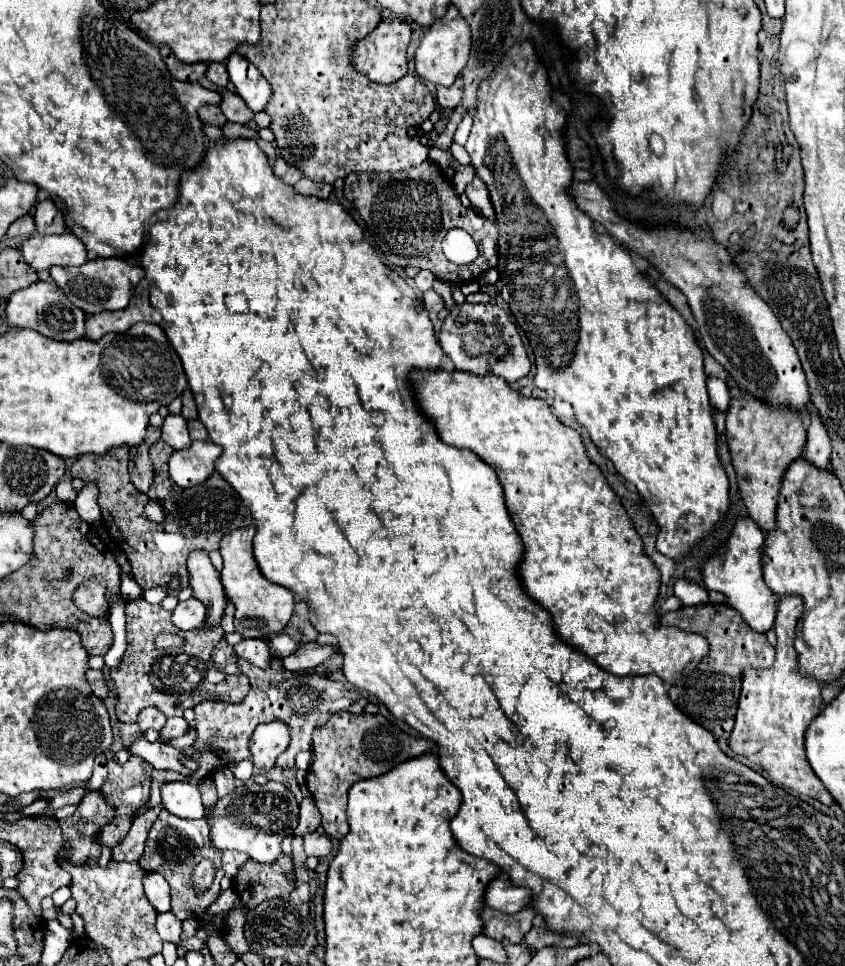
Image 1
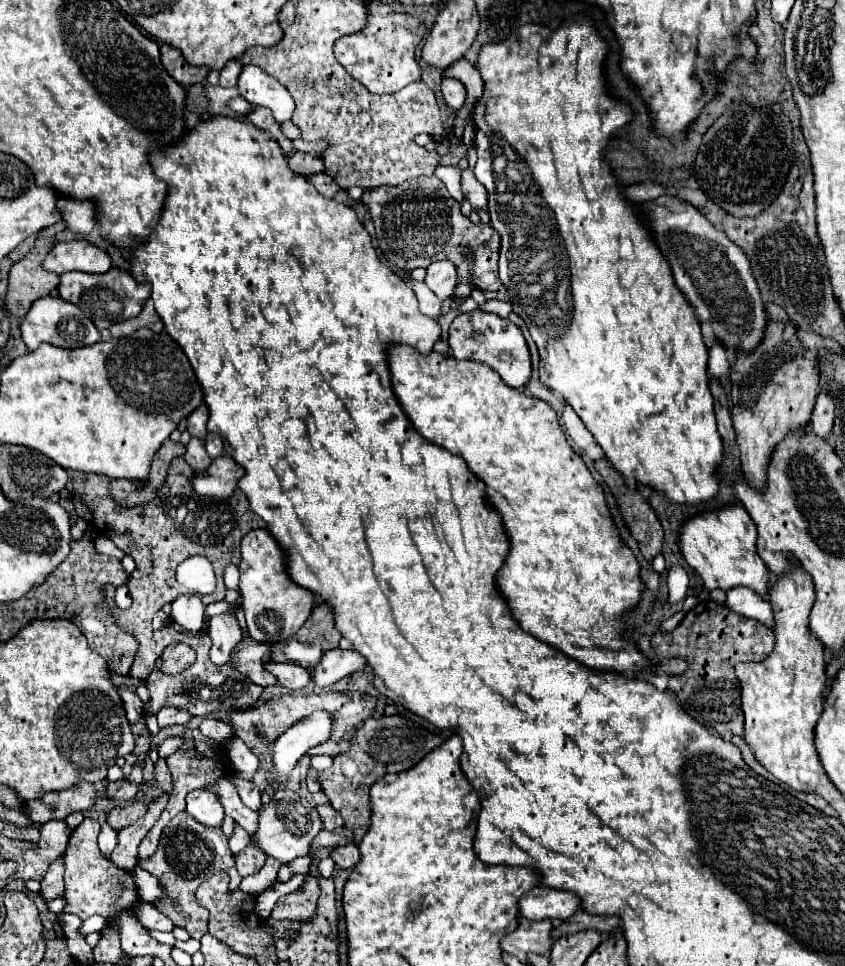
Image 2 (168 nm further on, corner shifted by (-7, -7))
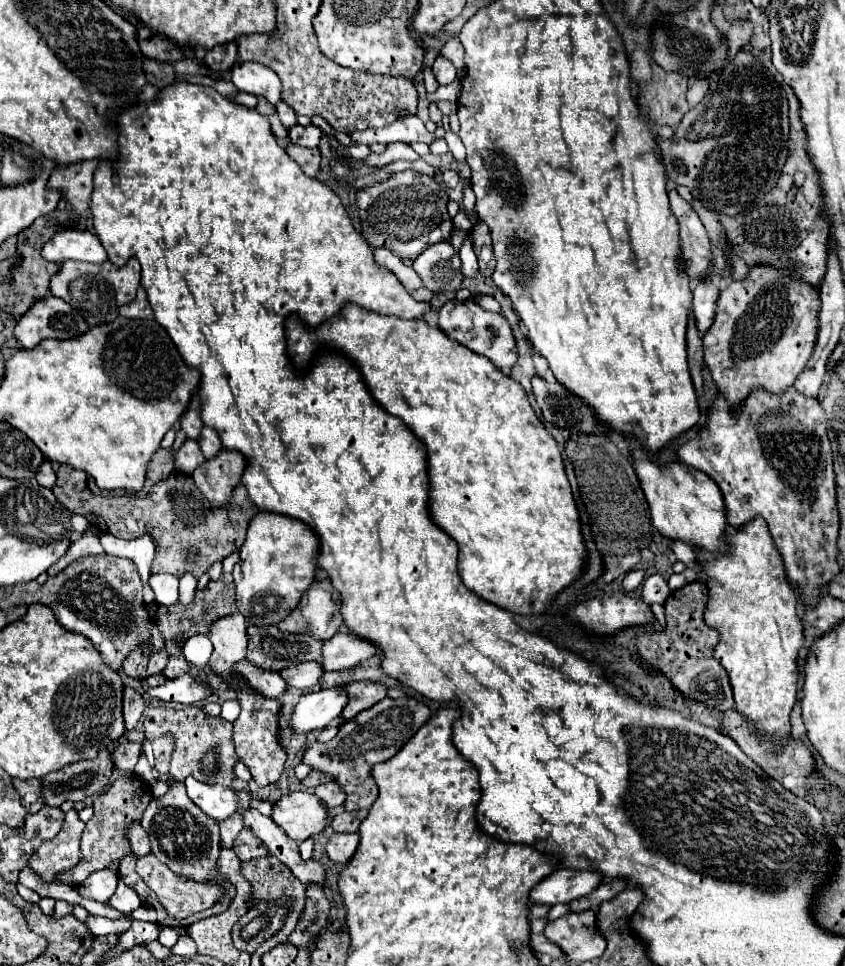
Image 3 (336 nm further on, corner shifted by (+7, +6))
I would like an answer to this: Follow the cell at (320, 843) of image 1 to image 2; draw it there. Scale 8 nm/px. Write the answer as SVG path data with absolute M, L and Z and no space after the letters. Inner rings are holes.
M348 843L348 845L342 845L342 847L336 847L330 857L334 859L334 863L340 867L340 869L352 869L358 861L360 861L360 851L354 843Z

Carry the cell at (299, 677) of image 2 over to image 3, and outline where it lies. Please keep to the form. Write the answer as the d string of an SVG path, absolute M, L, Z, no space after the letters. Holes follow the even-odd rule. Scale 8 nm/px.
M302 662L298 666L282 670L282 678L288 682L288 686L300 688L300 690L308 690L308 688L316 686L320 682L322 674L324 674L324 670L318 662Z

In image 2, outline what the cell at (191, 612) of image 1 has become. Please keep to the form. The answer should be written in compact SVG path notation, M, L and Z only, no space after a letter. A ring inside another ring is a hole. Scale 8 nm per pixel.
M180 595L172 603L172 621L184 631L200 633L204 629L204 603L196 595Z

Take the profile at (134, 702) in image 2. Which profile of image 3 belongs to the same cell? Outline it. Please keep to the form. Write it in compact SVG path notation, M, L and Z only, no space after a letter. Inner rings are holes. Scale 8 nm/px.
M126 686L124 688L124 720L126 720L126 730L136 728L142 712L146 708L144 696L136 686Z

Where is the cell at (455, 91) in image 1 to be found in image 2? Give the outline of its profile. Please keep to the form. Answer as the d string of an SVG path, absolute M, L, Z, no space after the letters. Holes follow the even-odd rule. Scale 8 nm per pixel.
M444 77L442 79L442 95L444 95L446 105L458 111L466 101L466 87L462 81L458 81L454 77Z

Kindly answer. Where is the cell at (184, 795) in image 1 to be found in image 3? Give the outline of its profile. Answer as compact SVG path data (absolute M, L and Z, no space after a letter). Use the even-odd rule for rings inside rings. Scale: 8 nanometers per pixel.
M188 776L184 780L188 796L192 798L192 802L196 806L200 806L204 810L204 814L208 814L214 820L224 820L230 818L234 812L240 810L240 800L238 794L232 788L224 788L220 784L204 784L198 782L196 778Z

